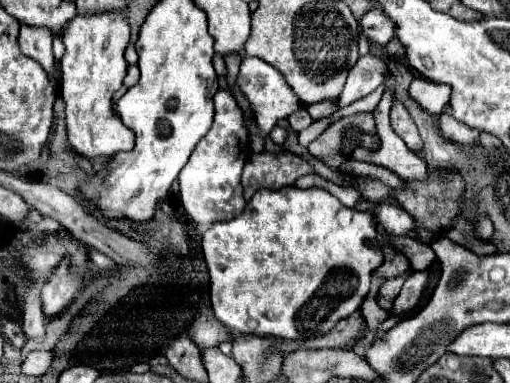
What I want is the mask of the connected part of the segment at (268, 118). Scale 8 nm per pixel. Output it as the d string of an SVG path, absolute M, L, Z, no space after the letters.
M254 57L242 59L236 83L238 83L240 91L244 93L244 97L248 99L248 103L252 107L252 113L256 117L258 133L250 135L250 147L252 147L254 153L260 153L260 151L264 151L264 135L268 135L280 119L288 117L290 113L300 109L300 101L294 95L294 91L290 89L290 85L284 81L282 73L278 69L274 69L270 63L262 61L262 59L254 59Z

